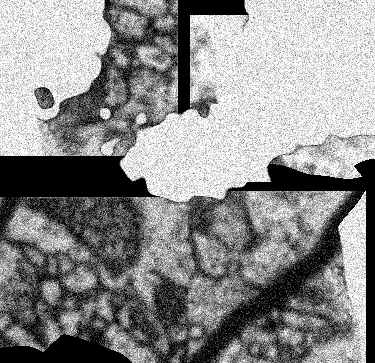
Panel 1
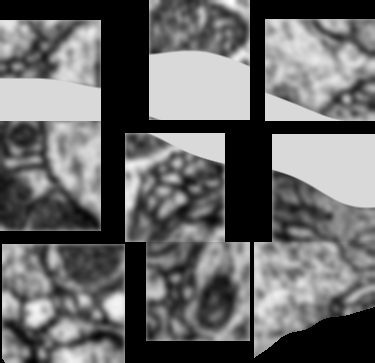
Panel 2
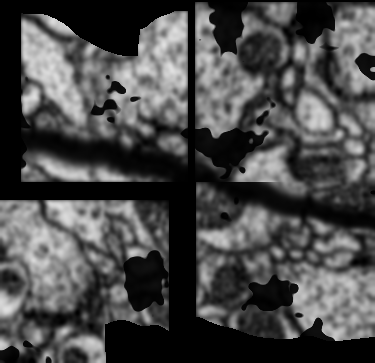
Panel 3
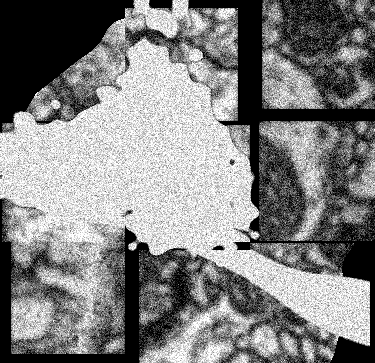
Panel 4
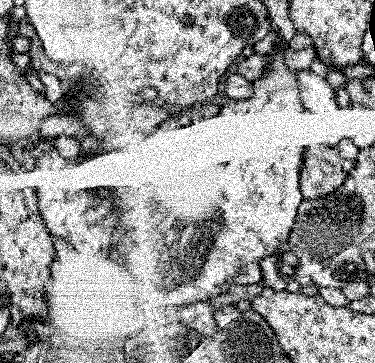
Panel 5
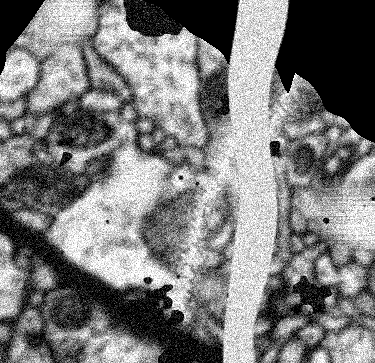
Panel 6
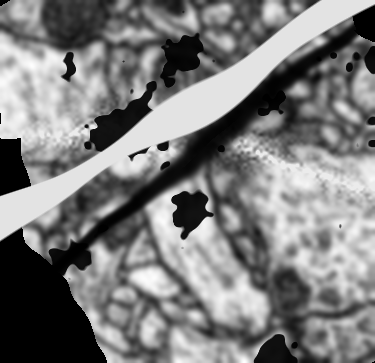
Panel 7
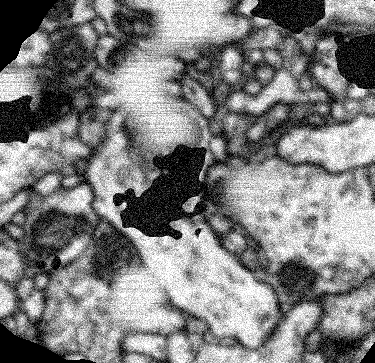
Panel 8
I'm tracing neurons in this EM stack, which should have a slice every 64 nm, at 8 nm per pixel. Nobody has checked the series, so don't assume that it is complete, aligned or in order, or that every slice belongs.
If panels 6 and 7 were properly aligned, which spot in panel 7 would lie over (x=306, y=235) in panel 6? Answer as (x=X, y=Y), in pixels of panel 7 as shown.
(x=240, y=30)

